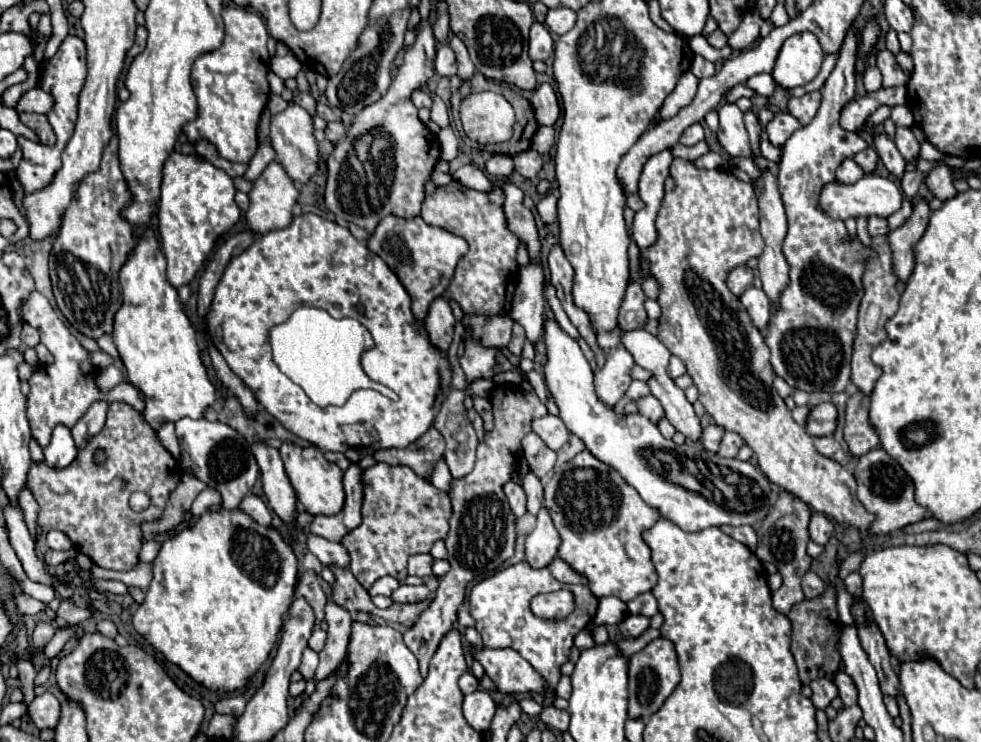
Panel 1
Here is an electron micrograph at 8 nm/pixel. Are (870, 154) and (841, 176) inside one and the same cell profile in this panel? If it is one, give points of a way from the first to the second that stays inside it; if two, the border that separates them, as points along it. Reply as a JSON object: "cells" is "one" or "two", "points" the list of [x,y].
{"cells":"two","points":[[853,158],[853,161],[857,163],[857,165],[861,167],[861,169],[863,170],[863,173],[866,174]]}

